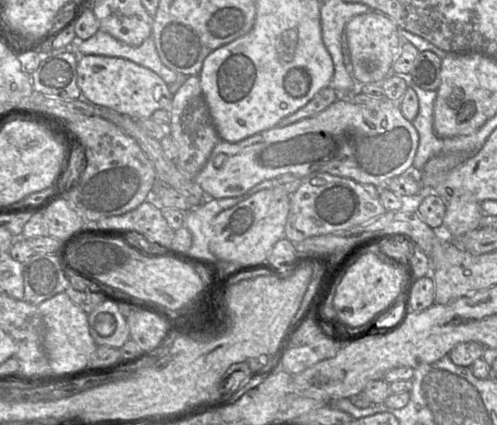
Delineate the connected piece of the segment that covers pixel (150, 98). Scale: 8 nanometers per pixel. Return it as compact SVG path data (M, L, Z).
M79 55L77 85L82 98L94 106L113 109L134 120L150 119L156 110L170 110L174 98L168 84L152 70L128 59L104 55Z

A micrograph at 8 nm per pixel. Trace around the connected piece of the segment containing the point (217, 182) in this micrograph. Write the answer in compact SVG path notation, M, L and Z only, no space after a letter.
M336 100L325 110L321 111L315 116L304 118L293 124L285 127L275 126L271 129L254 134L242 141L237 143L229 143L224 140L220 140L218 144L213 148L205 166L203 169L195 176L194 182L199 185L205 192L207 198L230 198L237 197L245 194L255 185L261 183L265 180L271 180L277 178L284 174L293 174L297 177L304 178L313 173L329 173L334 176L350 178L362 185L373 185L375 187L386 187L386 182L396 176L408 173L412 170L413 161L417 152L419 144L419 135L414 127L413 123L407 120L402 114L399 108L399 102L394 102L391 100L384 100L378 108L367 108L365 106L357 105L345 100Z

